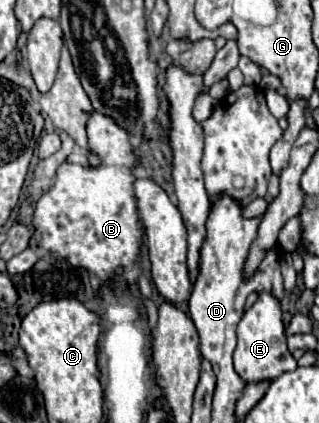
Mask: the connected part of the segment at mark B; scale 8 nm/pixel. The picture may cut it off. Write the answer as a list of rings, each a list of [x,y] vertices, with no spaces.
[[[92,113],[88,119],[88,143],[102,165],[98,169],[84,169],[82,165],[65,161],[58,167],[52,189],[36,203],[36,241],[42,249],[68,259],[74,267],[94,271],[100,279],[114,275],[114,269],[122,265],[122,279],[132,285],[130,291],[134,295],[140,295],[136,287],[136,259],[140,257],[138,237],[142,237],[142,225],[136,211],[136,177],[132,173],[136,155],[128,143],[128,133],[102,113]]]

